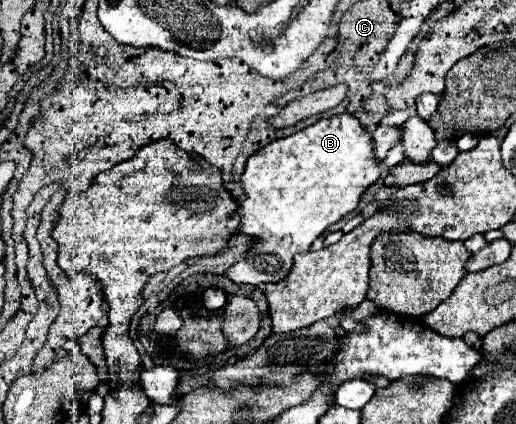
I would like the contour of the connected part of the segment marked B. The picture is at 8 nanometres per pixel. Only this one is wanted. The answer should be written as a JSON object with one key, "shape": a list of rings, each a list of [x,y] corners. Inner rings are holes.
{"shape":[[[352,114],[320,118],[316,124],[270,142],[246,160],[240,178],[246,198],[238,202],[238,234],[254,238],[250,256],[232,264],[224,276],[236,284],[268,284],[282,280],[294,254],[310,250],[310,244],[332,224],[350,214],[360,196],[380,176],[380,164],[374,160],[370,134]],[[274,254],[276,258],[260,258]]]}

